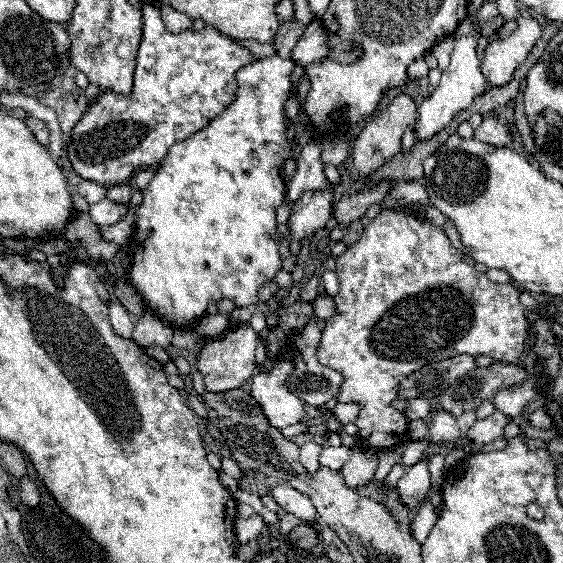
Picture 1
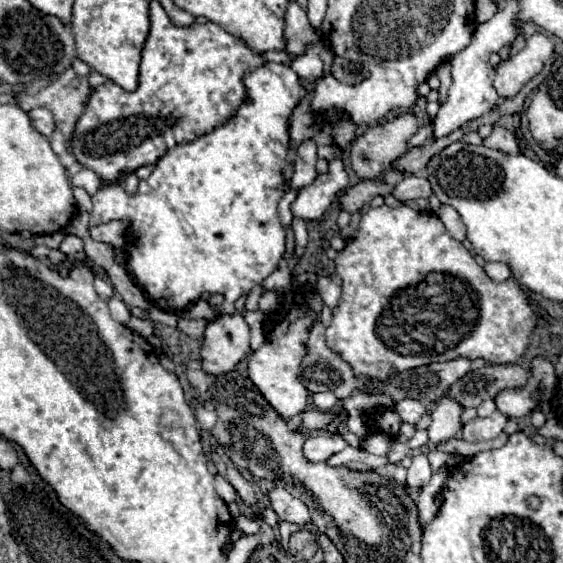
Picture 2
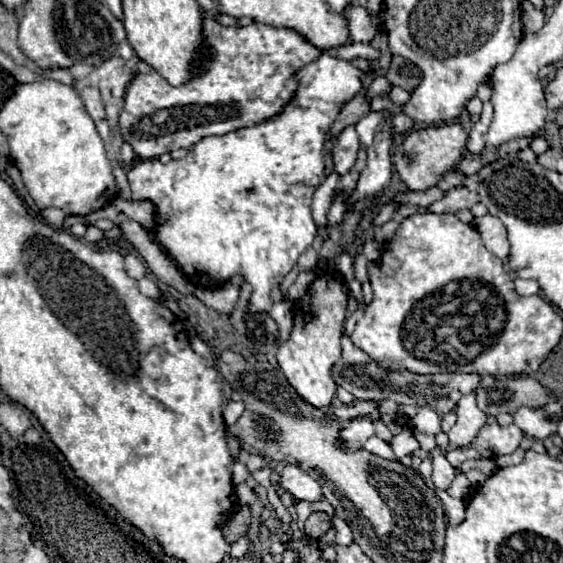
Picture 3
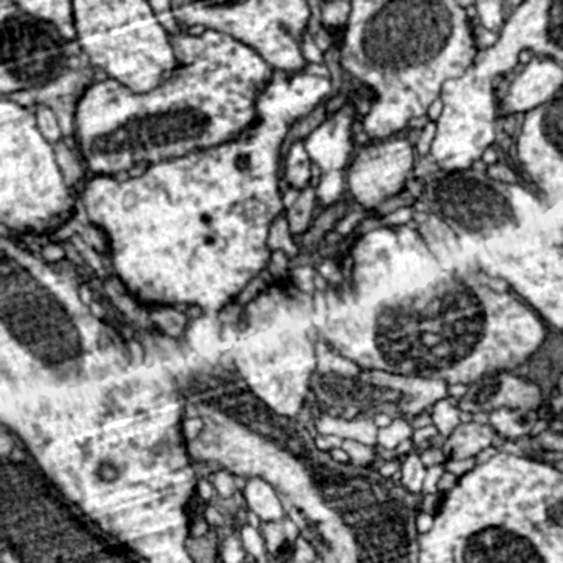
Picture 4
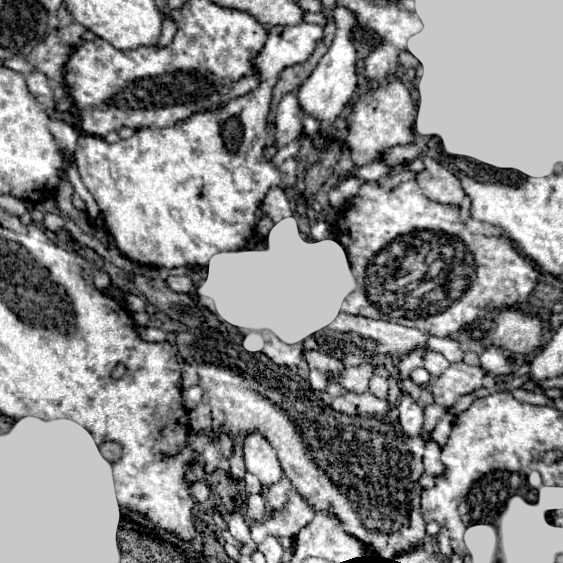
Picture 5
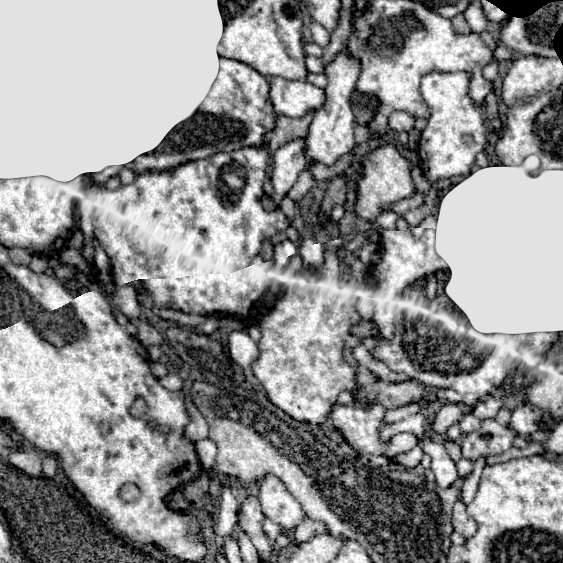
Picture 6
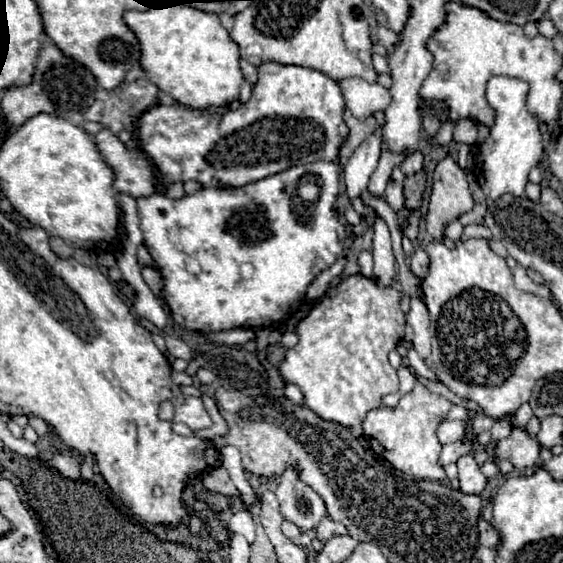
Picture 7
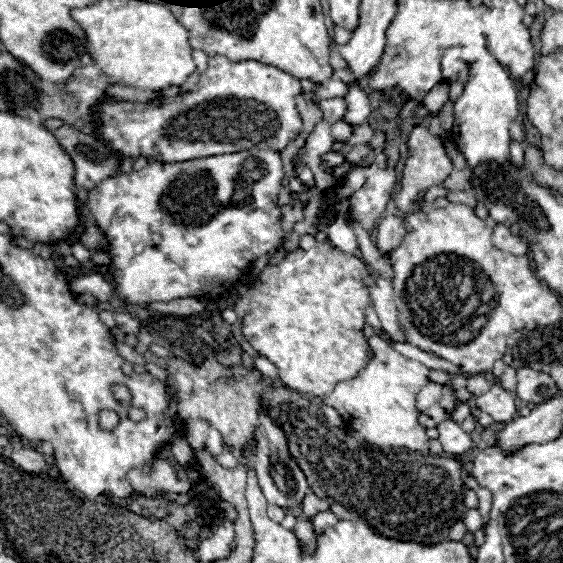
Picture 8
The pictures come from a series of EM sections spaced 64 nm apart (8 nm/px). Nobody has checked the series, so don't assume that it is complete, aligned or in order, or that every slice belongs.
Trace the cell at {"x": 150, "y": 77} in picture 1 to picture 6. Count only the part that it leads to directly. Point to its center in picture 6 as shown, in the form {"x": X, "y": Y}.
{"x": 225, "y": 105}

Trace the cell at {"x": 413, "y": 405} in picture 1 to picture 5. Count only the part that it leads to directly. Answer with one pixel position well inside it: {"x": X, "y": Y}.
{"x": 379, "y": 386}

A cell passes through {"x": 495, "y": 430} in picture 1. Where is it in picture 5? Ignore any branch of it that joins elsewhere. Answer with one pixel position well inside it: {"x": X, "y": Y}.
{"x": 460, "y": 380}

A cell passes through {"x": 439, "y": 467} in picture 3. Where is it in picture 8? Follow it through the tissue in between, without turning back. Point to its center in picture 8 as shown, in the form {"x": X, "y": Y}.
{"x": 457, "y": 442}

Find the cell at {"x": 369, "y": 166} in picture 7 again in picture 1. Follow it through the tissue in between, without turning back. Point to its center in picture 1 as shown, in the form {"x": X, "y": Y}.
{"x": 310, "y": 175}

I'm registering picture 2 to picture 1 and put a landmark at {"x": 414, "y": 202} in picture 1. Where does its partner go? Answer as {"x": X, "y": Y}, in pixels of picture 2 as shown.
{"x": 413, "y": 195}

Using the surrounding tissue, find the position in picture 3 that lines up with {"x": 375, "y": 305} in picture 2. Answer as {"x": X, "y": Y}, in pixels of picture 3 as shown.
{"x": 398, "y": 312}

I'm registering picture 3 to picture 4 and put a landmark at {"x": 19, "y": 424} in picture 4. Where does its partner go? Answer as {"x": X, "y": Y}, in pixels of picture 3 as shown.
{"x": 41, "y": 403}

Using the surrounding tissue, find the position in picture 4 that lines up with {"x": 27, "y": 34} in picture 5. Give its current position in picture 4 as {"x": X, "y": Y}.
{"x": 43, "y": 72}

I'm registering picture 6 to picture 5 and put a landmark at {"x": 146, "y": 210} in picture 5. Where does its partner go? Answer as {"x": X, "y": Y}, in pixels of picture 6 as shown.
{"x": 156, "y": 257}

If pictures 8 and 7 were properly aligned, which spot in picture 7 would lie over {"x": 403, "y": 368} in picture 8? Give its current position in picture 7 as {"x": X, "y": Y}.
{"x": 435, "y": 400}

